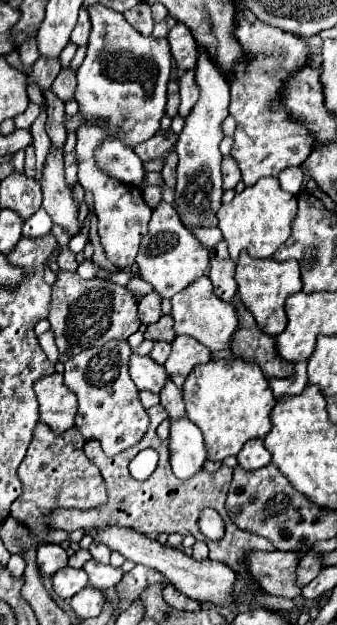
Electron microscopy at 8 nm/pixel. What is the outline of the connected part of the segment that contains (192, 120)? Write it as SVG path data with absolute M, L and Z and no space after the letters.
M202 51L198 57L196 65L196 83L200 85L200 99L198 107L186 117L186 125L178 137L178 181L176 181L176 211L188 229L196 227L216 227L218 217L216 211L222 205L222 175L220 175L220 141L224 139L222 135L222 121L228 115L228 105L230 105L230 85L224 79L222 71L218 69L216 63L210 61L210 57Z

